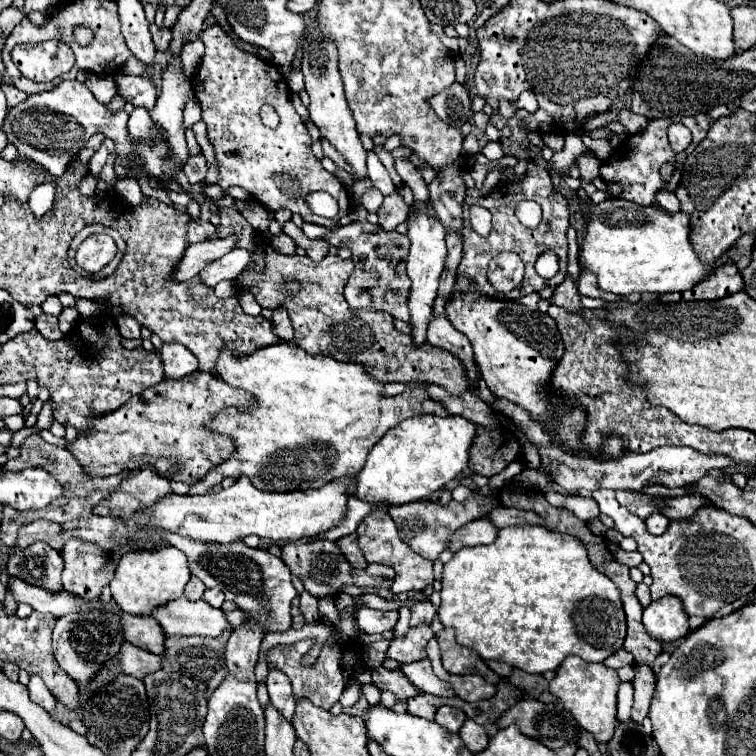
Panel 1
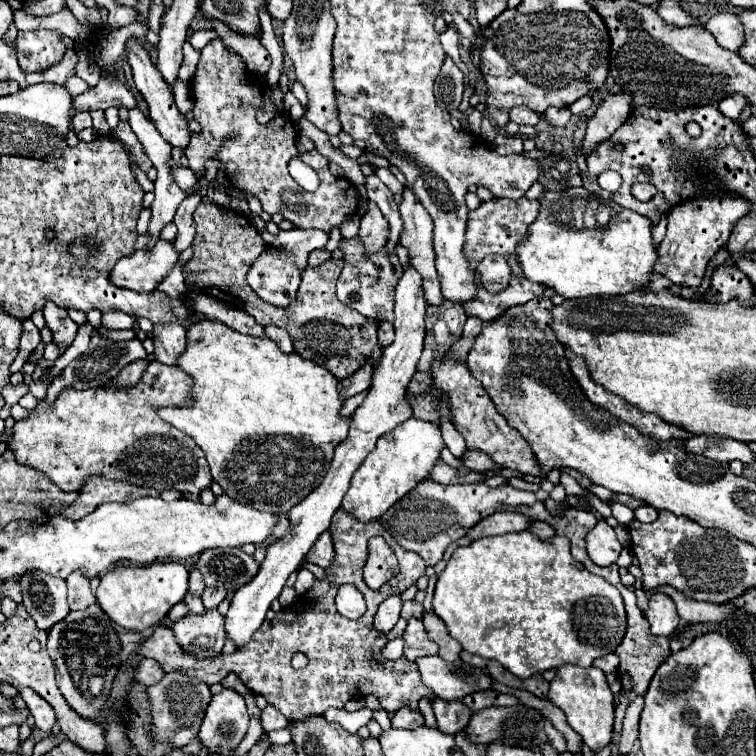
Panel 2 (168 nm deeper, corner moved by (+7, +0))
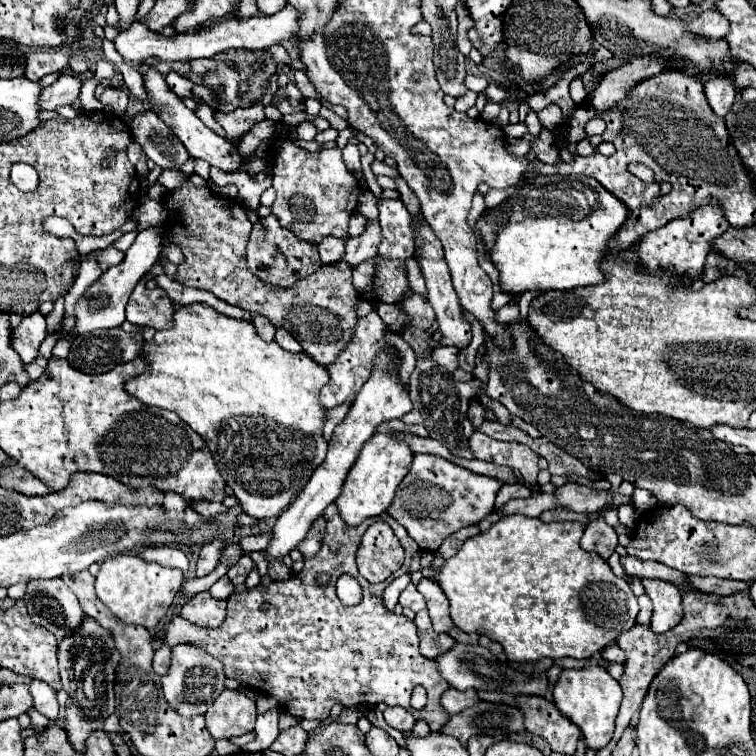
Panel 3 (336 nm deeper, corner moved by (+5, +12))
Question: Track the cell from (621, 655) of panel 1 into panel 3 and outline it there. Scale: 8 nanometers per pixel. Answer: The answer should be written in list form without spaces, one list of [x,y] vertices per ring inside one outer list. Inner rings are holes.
[[[616,644],[606,646],[600,654],[602,654],[602,658],[604,658],[606,662],[618,662],[618,664],[624,664],[624,660],[626,660],[626,654],[624,654]]]

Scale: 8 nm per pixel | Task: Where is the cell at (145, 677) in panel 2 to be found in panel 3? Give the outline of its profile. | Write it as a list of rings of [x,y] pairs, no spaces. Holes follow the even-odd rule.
[[[162,646],[162,648],[158,648],[156,654],[154,654],[154,672],[162,676],[162,674],[166,674],[168,666],[170,666],[170,648]]]

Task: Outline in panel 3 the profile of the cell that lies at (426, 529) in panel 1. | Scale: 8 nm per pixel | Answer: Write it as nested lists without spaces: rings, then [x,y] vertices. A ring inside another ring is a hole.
[[[416,454],[410,472],[400,482],[394,502],[386,512],[408,530],[422,550],[436,552],[450,534],[478,524],[486,514],[490,514],[494,510],[496,492],[502,486],[500,480],[474,474],[440,456]]]

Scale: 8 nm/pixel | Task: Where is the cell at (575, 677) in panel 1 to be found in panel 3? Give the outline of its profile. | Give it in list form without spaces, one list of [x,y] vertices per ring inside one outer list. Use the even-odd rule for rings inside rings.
[[[602,666],[564,670],[554,686],[554,704],[582,730],[588,748],[594,750],[600,750],[610,742],[614,734],[614,720],[618,716],[620,700],[622,700],[620,684]]]

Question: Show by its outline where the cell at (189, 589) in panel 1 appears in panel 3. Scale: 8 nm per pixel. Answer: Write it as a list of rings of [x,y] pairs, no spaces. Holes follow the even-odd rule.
[[[214,538],[210,542],[206,542],[200,550],[200,560],[196,564],[196,576],[206,576],[210,574],[216,566],[218,566],[218,558],[220,558],[220,550],[226,546],[226,542]]]

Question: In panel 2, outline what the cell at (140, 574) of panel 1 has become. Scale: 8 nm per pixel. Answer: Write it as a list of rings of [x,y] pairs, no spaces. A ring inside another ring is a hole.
[[[160,562],[160,564],[152,564],[152,566],[116,566],[100,578],[100,586],[96,590],[96,600],[102,608],[102,612],[112,622],[116,622],[118,626],[122,626],[126,630],[142,632],[142,630],[154,626],[156,622],[160,622],[162,618],[166,618],[168,612],[172,610],[172,606],[184,598],[186,590],[188,590],[188,570],[178,562]]]

